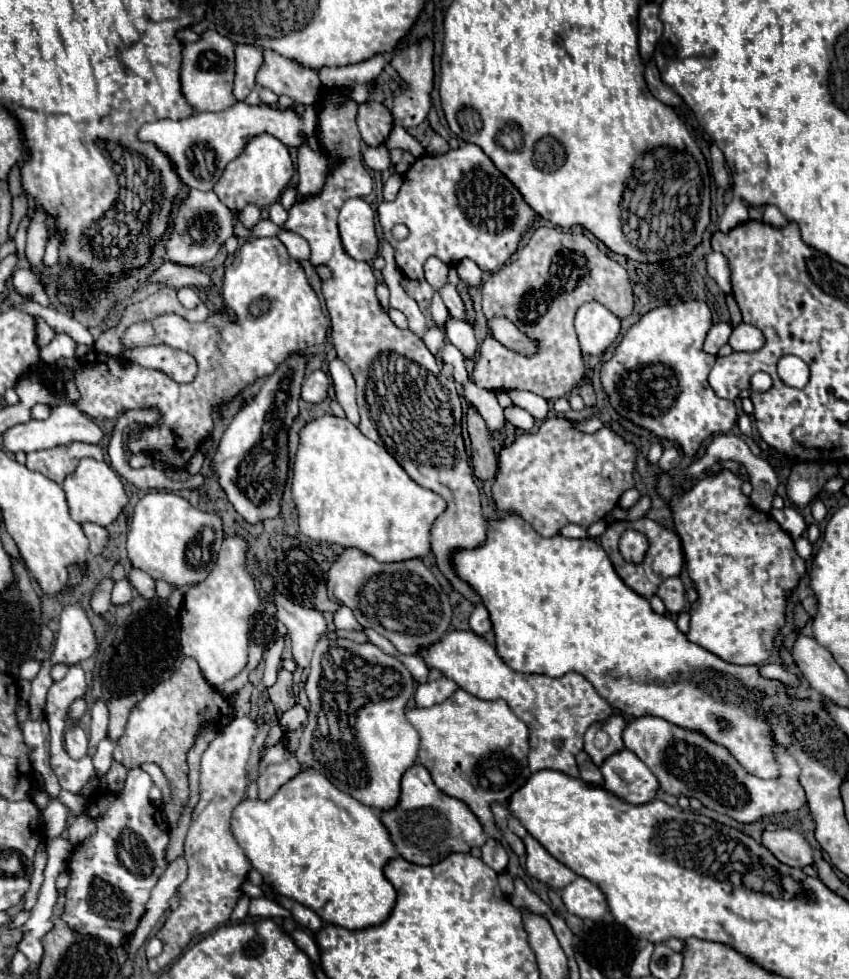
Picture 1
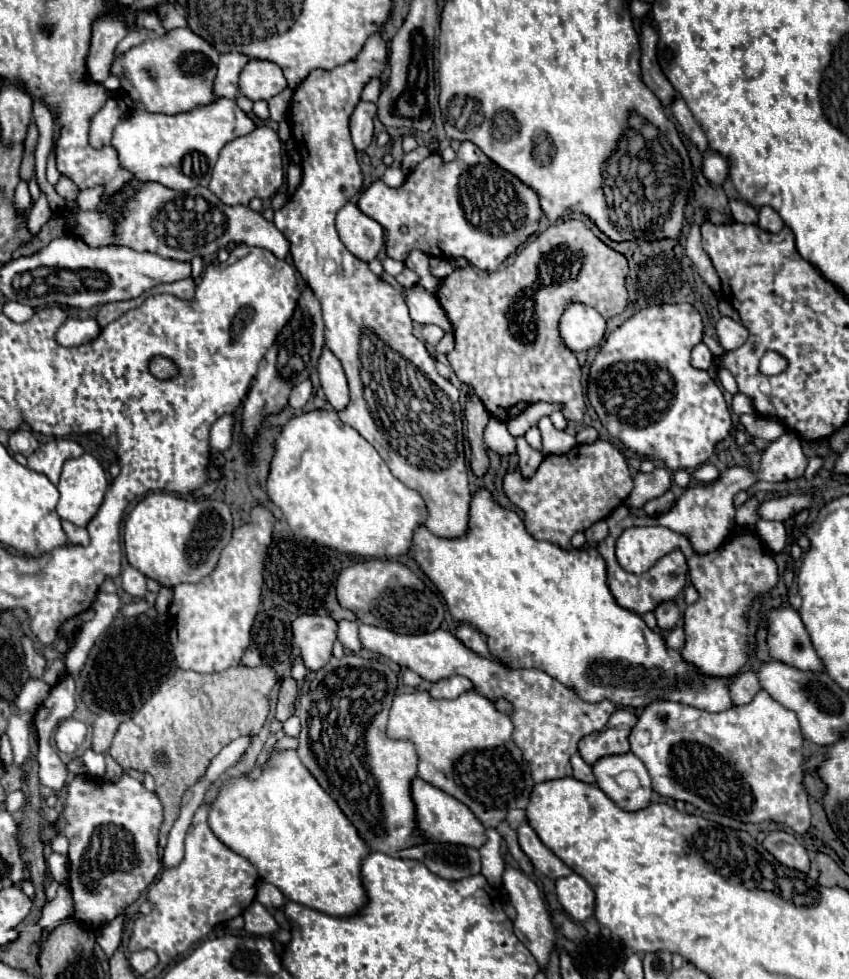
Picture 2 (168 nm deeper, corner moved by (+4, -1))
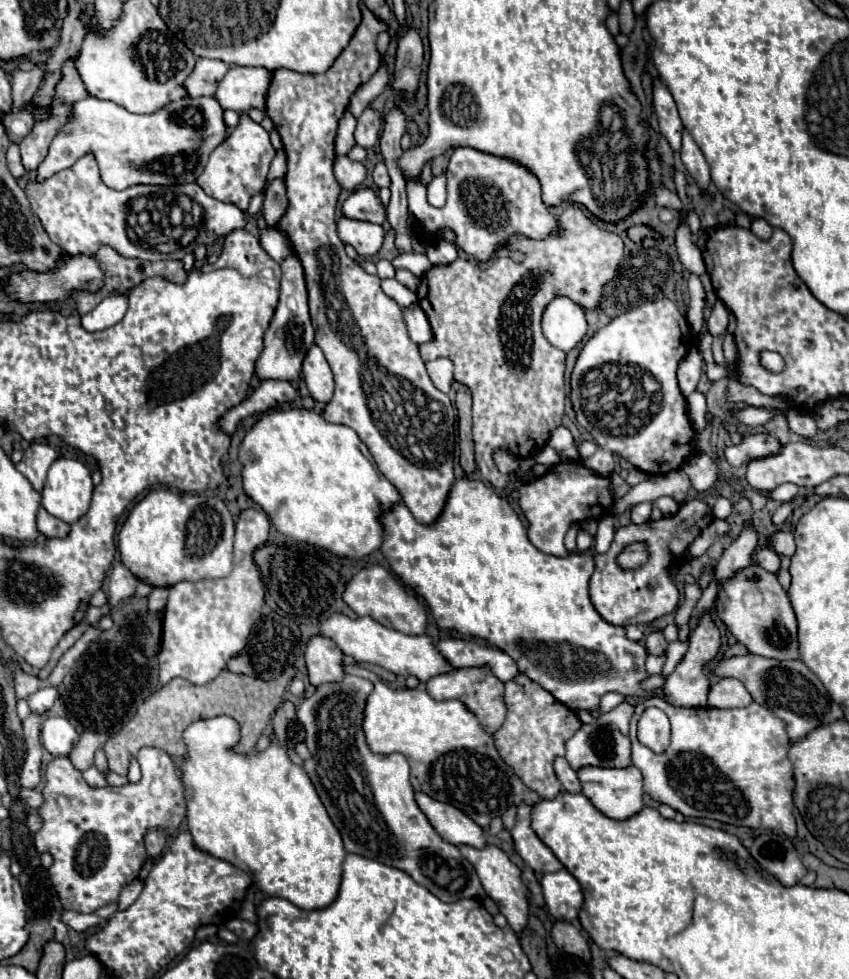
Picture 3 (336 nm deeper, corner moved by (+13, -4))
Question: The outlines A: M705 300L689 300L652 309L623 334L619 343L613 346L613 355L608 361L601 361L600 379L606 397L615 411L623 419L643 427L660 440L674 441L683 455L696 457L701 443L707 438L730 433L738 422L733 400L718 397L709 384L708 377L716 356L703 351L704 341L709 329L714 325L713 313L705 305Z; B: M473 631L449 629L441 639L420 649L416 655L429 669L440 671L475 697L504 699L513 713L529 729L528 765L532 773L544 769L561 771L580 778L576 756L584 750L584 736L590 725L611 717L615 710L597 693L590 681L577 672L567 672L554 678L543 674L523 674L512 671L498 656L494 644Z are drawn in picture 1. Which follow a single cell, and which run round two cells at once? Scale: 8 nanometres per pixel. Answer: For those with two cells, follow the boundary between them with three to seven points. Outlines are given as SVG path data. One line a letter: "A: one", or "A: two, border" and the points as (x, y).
A: one
B: one

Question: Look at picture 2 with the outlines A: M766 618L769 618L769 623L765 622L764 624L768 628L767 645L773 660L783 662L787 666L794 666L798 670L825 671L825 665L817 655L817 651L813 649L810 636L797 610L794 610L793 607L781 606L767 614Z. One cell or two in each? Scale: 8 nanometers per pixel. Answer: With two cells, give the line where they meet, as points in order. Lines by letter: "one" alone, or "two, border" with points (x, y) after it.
A: one

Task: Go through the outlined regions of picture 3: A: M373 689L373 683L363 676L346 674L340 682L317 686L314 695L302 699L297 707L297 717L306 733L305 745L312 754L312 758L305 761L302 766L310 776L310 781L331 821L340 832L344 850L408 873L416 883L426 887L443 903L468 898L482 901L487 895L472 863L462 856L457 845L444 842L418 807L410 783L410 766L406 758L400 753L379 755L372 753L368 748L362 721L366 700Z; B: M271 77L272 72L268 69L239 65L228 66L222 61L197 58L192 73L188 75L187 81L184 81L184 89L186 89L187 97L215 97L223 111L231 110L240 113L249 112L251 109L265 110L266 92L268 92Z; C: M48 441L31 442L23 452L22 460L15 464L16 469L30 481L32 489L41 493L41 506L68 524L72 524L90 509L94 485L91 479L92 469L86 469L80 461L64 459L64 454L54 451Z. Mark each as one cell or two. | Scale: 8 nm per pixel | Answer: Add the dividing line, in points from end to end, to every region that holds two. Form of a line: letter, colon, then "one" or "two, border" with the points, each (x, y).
A: one
B: two, border (229, 66), (217, 83), (213, 95)
C: two, border (60, 453), (47, 469), (41, 492)

